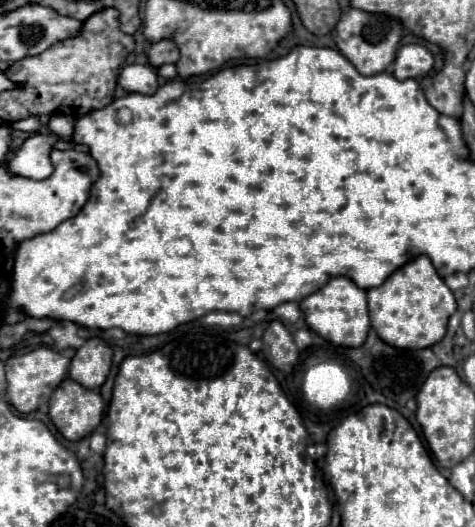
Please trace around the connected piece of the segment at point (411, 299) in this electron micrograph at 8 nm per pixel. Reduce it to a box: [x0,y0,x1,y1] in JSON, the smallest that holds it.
[367,255,457,349]

